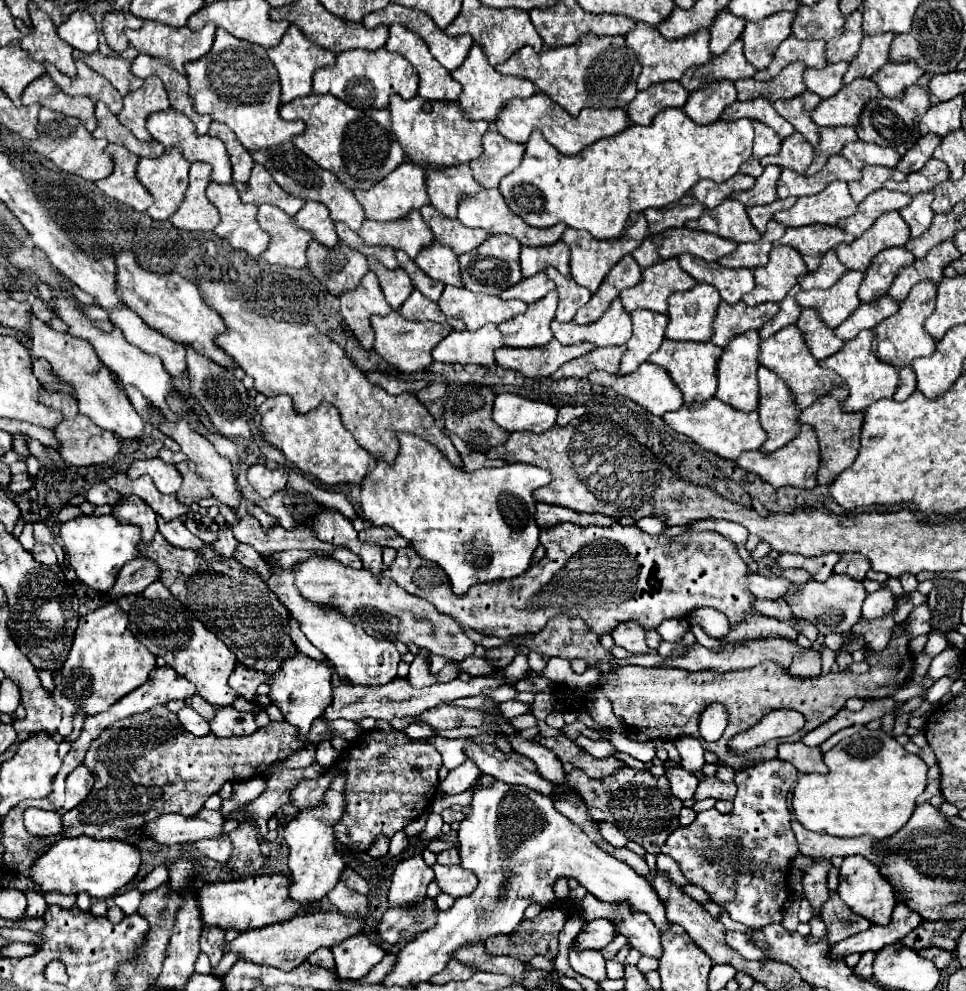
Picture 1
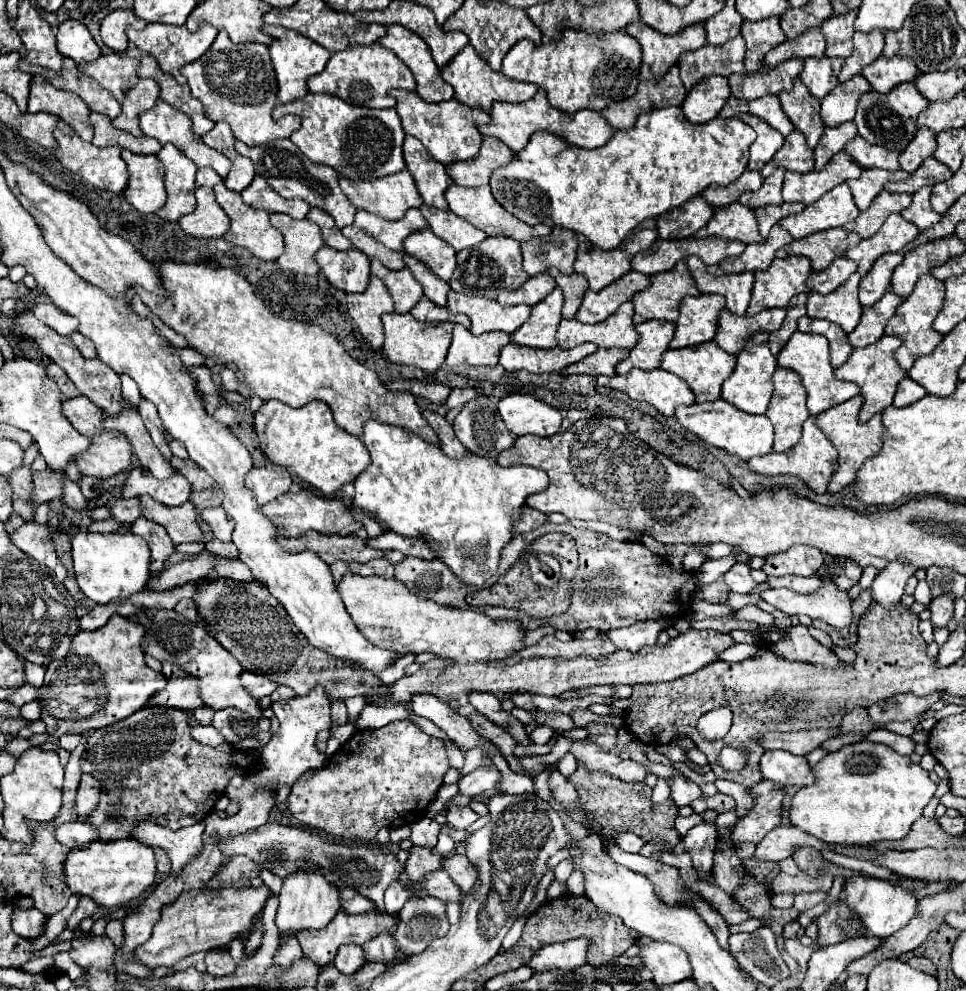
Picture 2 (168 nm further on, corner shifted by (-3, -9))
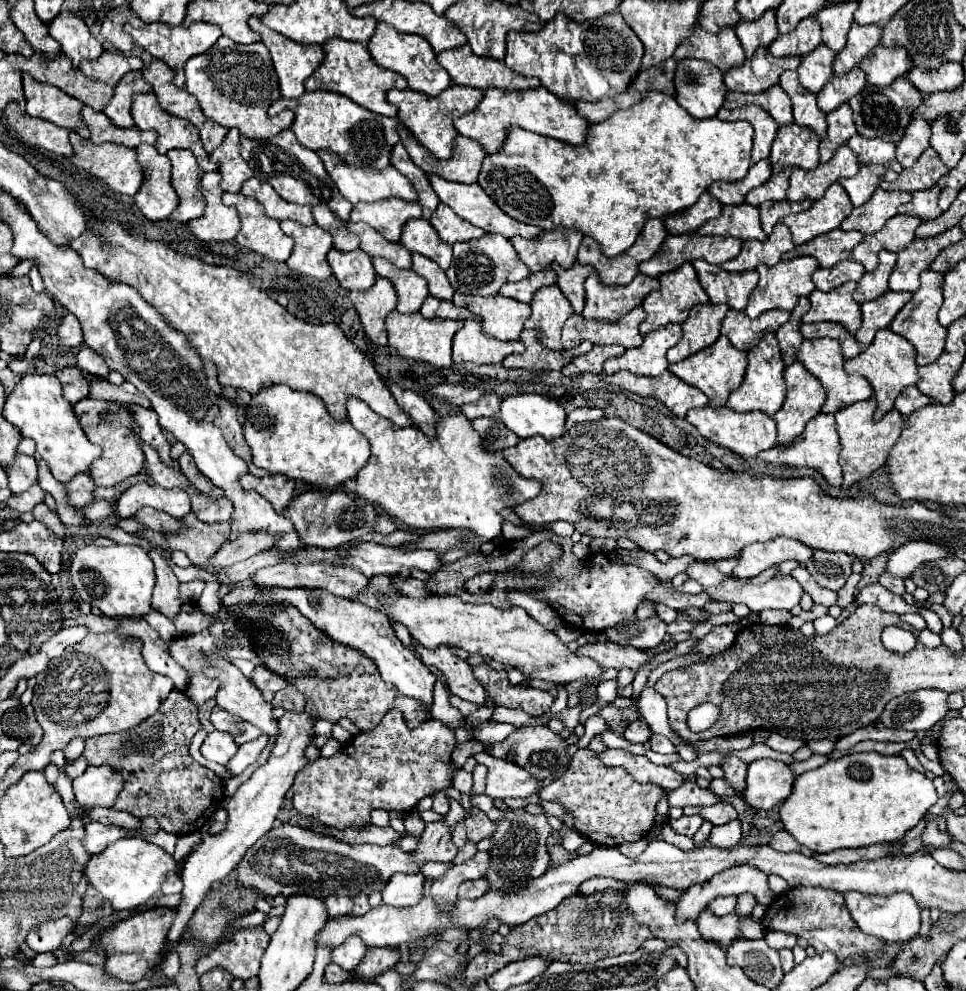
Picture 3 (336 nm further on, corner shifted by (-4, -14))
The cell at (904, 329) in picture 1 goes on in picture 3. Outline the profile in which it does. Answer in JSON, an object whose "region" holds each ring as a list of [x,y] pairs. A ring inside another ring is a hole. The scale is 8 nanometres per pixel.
{"region":[[[924,270],[922,276],[920,276],[920,288],[912,294],[912,300],[902,306],[902,310],[896,314],[896,318],[892,320],[890,324],[890,330],[904,336],[906,340],[910,340],[918,352],[916,360],[918,360],[918,366],[924,366],[924,364],[930,364],[934,362],[942,350],[944,350],[944,340],[946,340],[946,328],[940,326],[938,322],[938,310],[942,306],[942,282],[944,282],[944,276],[940,272],[932,272],[932,270]]]}

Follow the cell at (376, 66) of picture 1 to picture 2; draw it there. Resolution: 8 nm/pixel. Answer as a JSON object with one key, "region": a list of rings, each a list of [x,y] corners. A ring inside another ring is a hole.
{"region":[[[373,43],[371,47],[353,45],[345,51],[337,51],[331,55],[325,69],[307,81],[311,93],[327,93],[347,101],[349,105],[357,107],[371,107],[371,109],[387,109],[395,107],[395,99],[389,95],[391,89],[405,89],[415,91],[413,73],[407,69],[403,61],[399,61],[391,51]]]}

